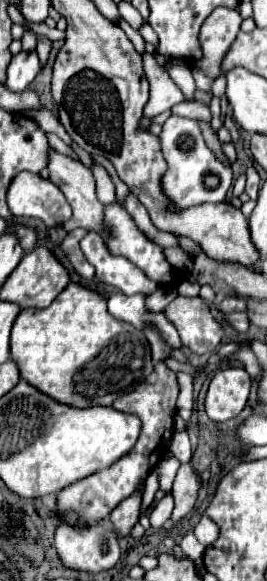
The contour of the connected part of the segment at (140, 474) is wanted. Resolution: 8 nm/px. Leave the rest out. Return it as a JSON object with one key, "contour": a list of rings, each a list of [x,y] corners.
{"contour":[[[163,362],[155,364],[155,370],[139,388],[129,392],[127,396],[121,396],[115,400],[113,408],[125,414],[133,414],[141,420],[141,434],[137,444],[127,452],[127,456],[121,456],[111,468],[103,468],[99,472],[93,472],[91,476],[85,476],[83,480],[77,480],[75,484],[63,488],[57,498],[57,510],[55,510],[55,524],[67,522],[67,524],[93,524],[111,514],[115,506],[119,506],[121,500],[129,498],[137,488],[143,486],[149,472],[163,460],[167,454],[169,442],[173,438],[173,418],[175,418],[175,402],[179,396],[179,384],[175,380],[175,372],[169,370]]]}

